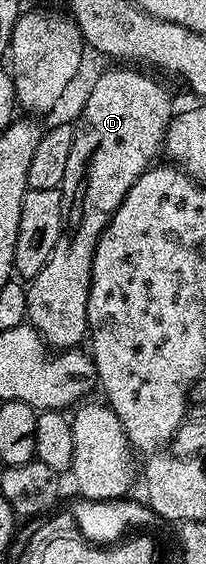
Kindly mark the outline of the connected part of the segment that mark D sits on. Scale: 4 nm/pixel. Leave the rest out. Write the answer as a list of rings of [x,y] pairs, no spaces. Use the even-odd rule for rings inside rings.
[[[113,66],[110,72],[105,72],[93,85],[89,88],[89,93],[85,96],[85,105],[81,108],[81,113],[77,116],[77,125],[71,128],[73,141],[71,142],[71,150],[67,154],[67,170],[63,170],[63,182],[61,183],[61,207],[65,210],[65,222],[61,225],[61,237],[59,242],[55,242],[55,250],[51,254],[51,258],[47,258],[47,262],[43,266],[43,270],[39,270],[39,274],[35,274],[33,280],[28,281],[25,293],[27,294],[27,320],[33,325],[35,331],[39,333],[42,340],[53,350],[73,350],[78,347],[77,344],[86,339],[89,331],[89,323],[87,322],[87,302],[89,301],[89,291],[91,290],[91,278],[93,277],[93,259],[95,258],[95,250],[99,238],[103,234],[105,227],[111,222],[111,218],[115,214],[115,210],[119,210],[119,206],[123,202],[123,198],[127,194],[127,190],[131,190],[131,186],[145,172],[145,169],[154,163],[153,160],[162,151],[165,143],[165,135],[169,129],[169,123],[173,121],[175,115],[175,107],[173,108],[173,100],[165,93],[165,88],[157,80],[152,80],[149,76],[144,76],[144,71],[136,70],[131,66]]]

